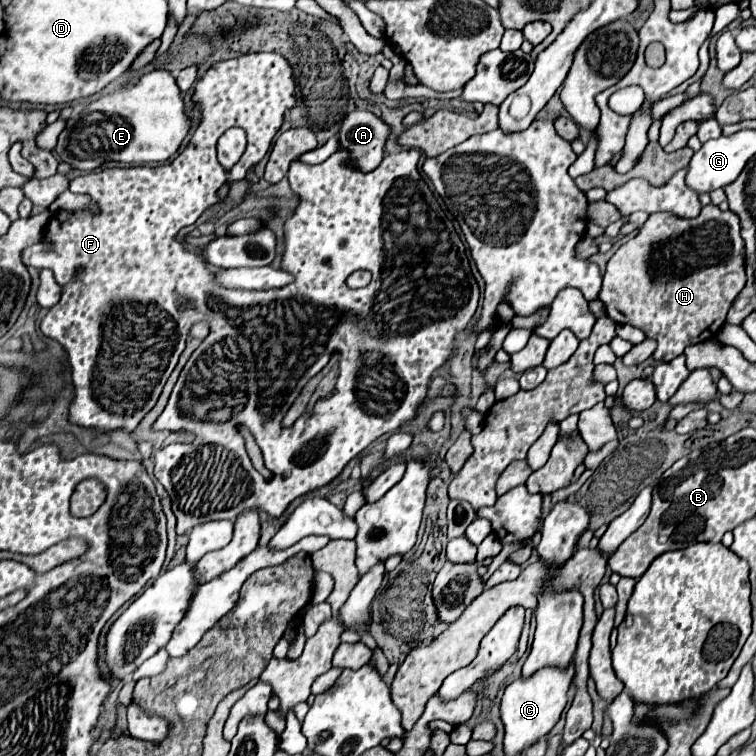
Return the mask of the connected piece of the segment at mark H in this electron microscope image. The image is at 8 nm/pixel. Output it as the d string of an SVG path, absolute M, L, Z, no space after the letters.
M709 203L709 205L705 205L705 207L701 209L701 213L699 213L697 217L693 217L693 219L683 219L683 217L673 215L673 213L653 213L653 215L649 215L649 219L647 219L645 225L639 229L639 233L637 233L631 241L627 241L625 245L621 245L621 247L617 249L617 253L609 259L607 271L605 271L605 275L603 275L603 289L601 289L599 299L603 301L607 315L609 315L615 323L629 323L629 325L633 325L633 327L645 331L645 335L647 335L649 339L655 339L655 341L657 341L657 351L653 353L653 359L657 359L657 361L671 361L671 359L679 357L685 347L699 343L703 333L709 333L709 339L715 337L715 333L723 327L725 315L727 315L727 311L729 311L733 299L735 299L735 297L739 295L739 291L743 289L743 285L745 285L745 247L743 247L743 239L741 239L741 235L739 235L739 217L737 217L735 213L731 213L731 211L721 211L717 205Z

